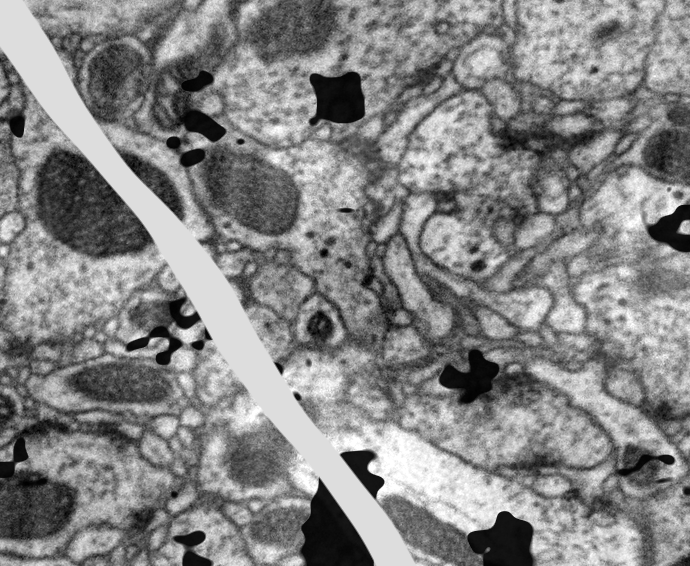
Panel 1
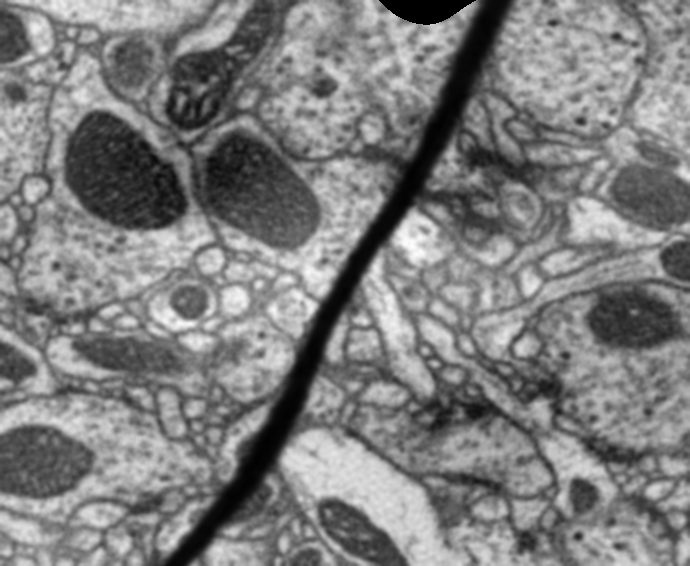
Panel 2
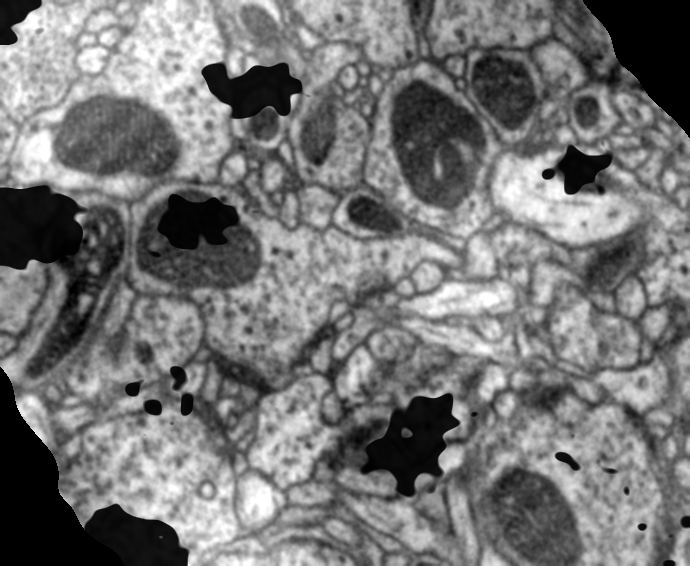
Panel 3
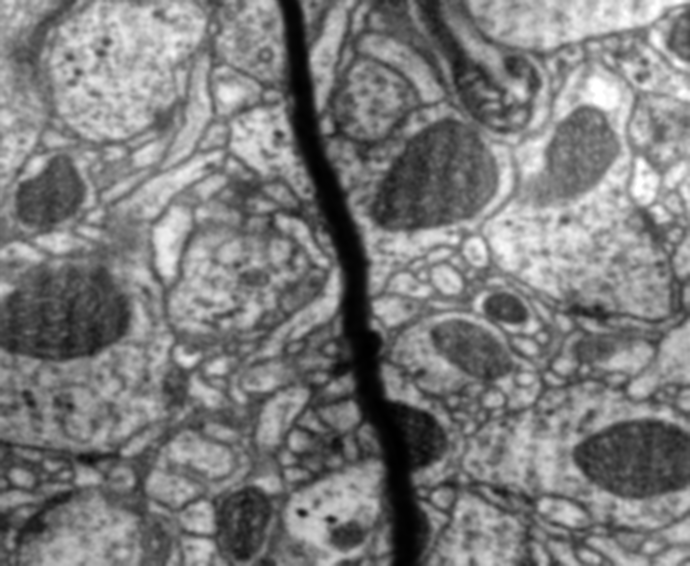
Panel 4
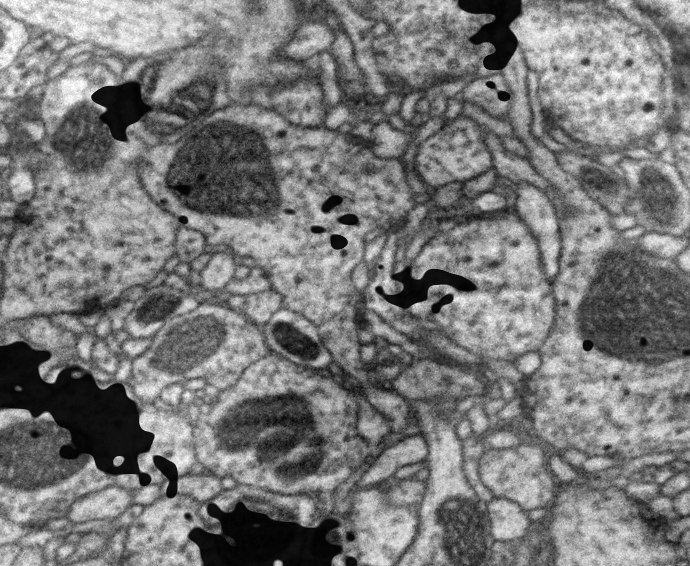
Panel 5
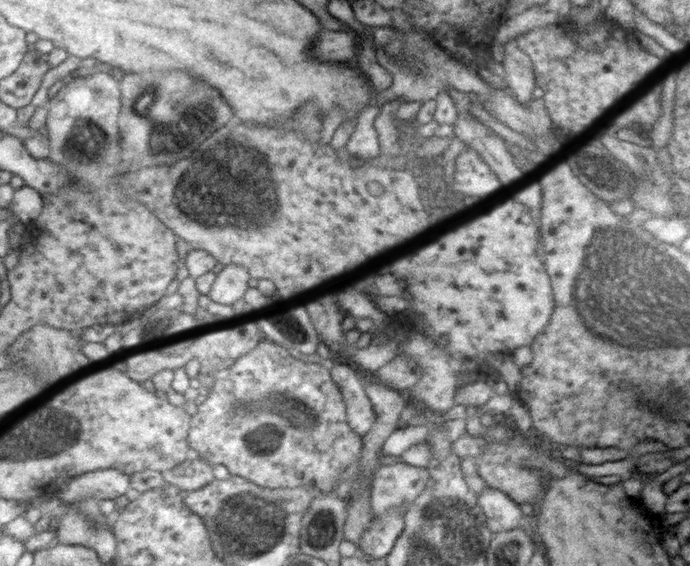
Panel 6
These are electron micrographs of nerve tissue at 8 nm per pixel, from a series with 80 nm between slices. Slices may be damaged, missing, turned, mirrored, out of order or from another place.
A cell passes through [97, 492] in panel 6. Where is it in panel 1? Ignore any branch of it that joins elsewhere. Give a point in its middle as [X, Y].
[98, 541]

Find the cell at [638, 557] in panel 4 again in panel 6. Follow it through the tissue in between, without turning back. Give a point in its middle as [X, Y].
[7, 553]

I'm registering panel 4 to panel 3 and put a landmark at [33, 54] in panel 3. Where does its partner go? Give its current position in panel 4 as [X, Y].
[685, 138]

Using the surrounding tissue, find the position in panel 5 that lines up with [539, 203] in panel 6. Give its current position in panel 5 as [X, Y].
[549, 222]

